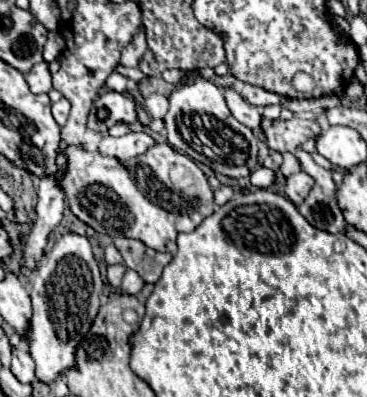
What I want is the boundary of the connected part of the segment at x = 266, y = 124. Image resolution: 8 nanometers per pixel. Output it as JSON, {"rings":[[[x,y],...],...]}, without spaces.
{"rings":[[[289,119],[289,121],[263,121],[263,131],[267,137],[267,147],[279,153],[293,151],[309,137],[319,135],[319,125],[307,119]]]}

